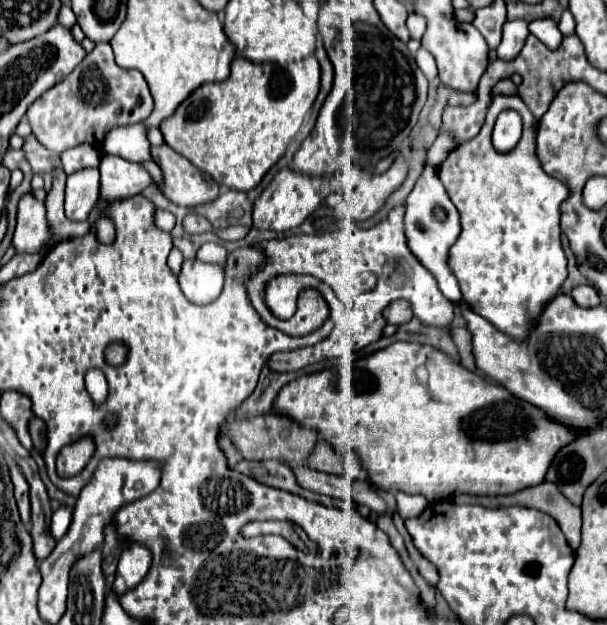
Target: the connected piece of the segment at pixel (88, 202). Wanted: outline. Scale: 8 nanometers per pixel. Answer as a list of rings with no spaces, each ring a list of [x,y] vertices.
[[[82,168],[66,180],[66,216],[70,220],[86,220],[92,204],[100,196],[98,168]]]

